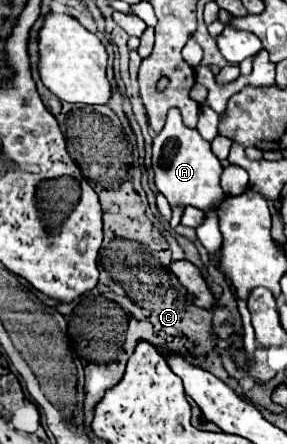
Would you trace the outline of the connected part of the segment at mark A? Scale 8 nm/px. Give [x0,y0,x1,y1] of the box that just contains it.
[153,109,225,211]

